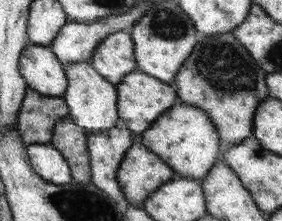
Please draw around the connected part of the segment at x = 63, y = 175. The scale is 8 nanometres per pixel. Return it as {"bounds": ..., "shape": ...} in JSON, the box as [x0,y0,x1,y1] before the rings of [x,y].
{"bounds":[27,144,71,185],"shape":[[[49,144],[27,145],[27,154],[35,172],[54,185],[70,184],[71,166],[59,149]]]}

